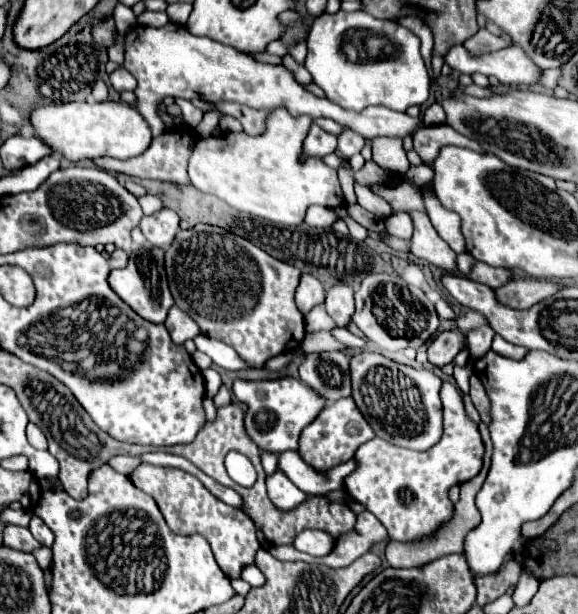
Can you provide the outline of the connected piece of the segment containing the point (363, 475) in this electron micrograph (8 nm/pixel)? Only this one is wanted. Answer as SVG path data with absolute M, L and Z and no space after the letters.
M445 382L441 386L441 402L443 402L443 436L435 446L431 446L429 450L417 452L409 448L391 446L389 442L381 438L373 438L367 444L359 446L359 450L355 452L357 468L353 470L351 476L345 478L345 490L349 492L349 496L357 500L359 504L367 506L367 510L373 512L383 522L383 526L389 532L389 538L393 540L419 540L429 536L435 528L439 528L439 524L451 518L453 502L447 500L449 488L471 480L481 470L481 464L483 464L481 434L477 430L477 424L465 412L465 404L463 404L463 396L459 388Z

